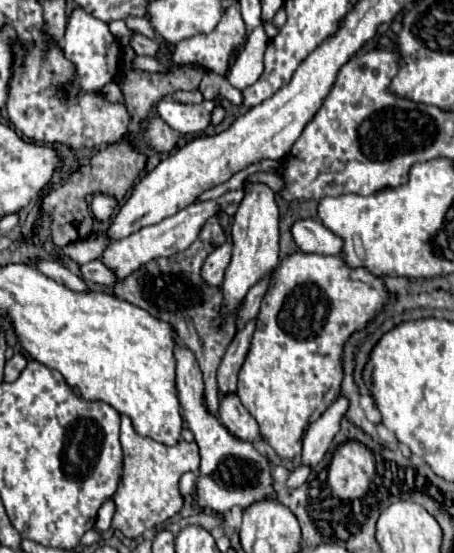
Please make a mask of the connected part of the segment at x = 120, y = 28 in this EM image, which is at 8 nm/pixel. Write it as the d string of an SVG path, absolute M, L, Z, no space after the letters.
M114 20L114 22L110 22L108 26L110 26L110 30L112 30L114 36L122 36L122 42L124 42L124 44L130 42L130 38L132 38L134 32L132 32L122 20Z

